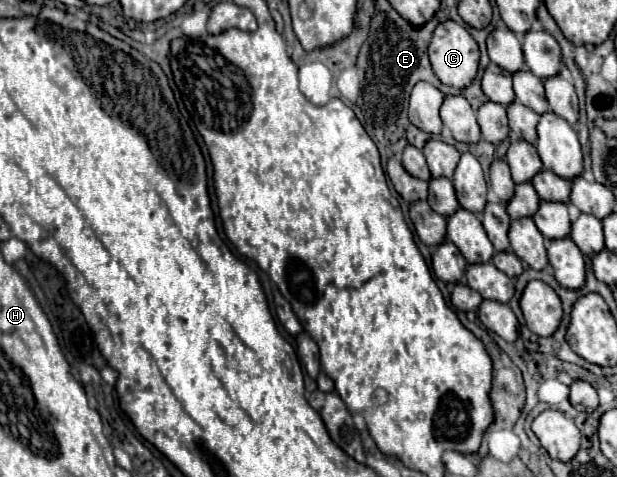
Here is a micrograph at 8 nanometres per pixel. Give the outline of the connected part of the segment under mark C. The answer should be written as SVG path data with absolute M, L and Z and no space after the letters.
M455 21L441 23L429 45L429 59L437 79L449 87L465 89L479 71L479 47L469 31Z

